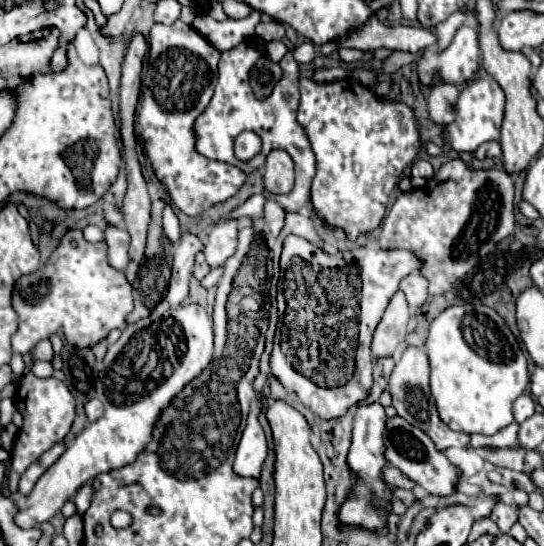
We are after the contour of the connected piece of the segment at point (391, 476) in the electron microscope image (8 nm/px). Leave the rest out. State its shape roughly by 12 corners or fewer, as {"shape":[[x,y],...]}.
{"shape":[[391,465],[383,469],[383,477],[393,487],[415,489],[409,477]]}

